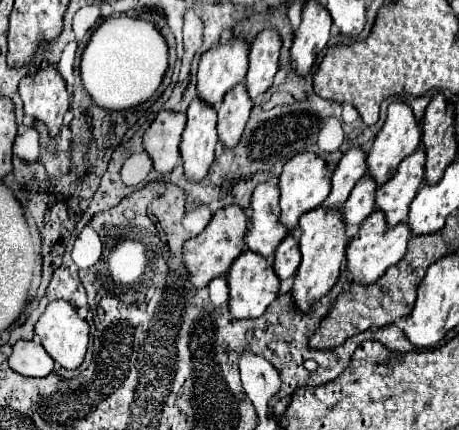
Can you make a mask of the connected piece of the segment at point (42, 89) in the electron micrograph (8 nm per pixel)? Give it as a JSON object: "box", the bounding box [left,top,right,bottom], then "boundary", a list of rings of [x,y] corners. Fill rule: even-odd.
{"box":[19,65,69,137],"boundary":[[[47,65],[35,75],[23,77],[19,95],[25,103],[25,115],[43,121],[49,127],[51,137],[55,137],[61,129],[63,115],[69,109],[69,93],[57,67]]]}

